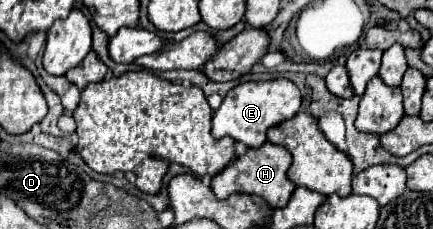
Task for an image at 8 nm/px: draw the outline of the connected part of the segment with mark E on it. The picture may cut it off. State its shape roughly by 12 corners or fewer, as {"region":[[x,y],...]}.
{"region":[[287,78],[243,82],[213,112],[213,138],[257,148],[293,118],[299,88]]}

